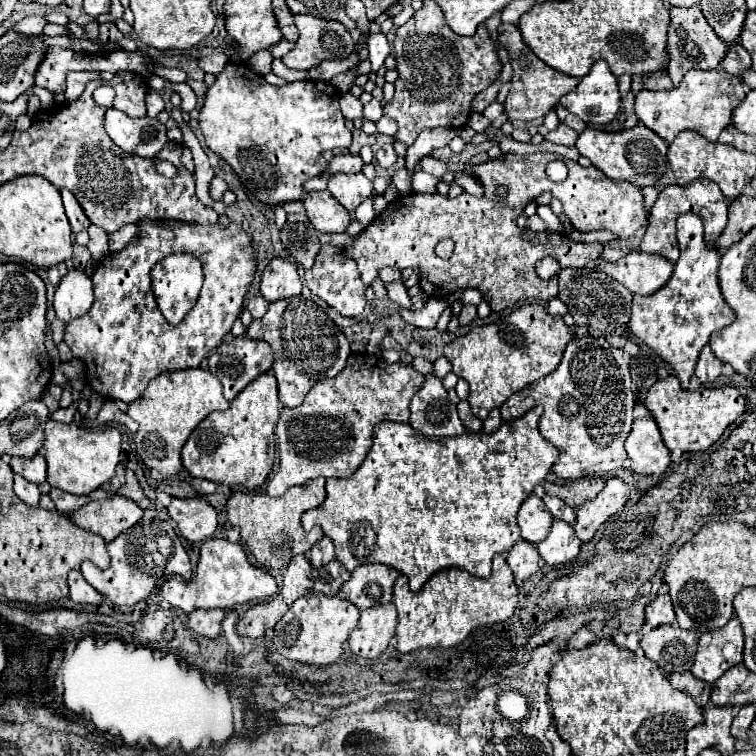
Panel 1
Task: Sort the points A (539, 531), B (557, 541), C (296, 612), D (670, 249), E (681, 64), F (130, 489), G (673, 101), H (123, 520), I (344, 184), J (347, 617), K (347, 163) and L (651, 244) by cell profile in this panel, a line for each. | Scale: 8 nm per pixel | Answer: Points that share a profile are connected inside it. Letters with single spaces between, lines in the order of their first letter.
A
B
C J
D L
E
F
G
H
I
K

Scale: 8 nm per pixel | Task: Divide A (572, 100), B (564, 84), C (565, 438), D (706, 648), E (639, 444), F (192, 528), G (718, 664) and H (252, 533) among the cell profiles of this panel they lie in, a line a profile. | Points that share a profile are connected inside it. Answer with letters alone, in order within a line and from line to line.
A
B
C
D G
E
F
H

